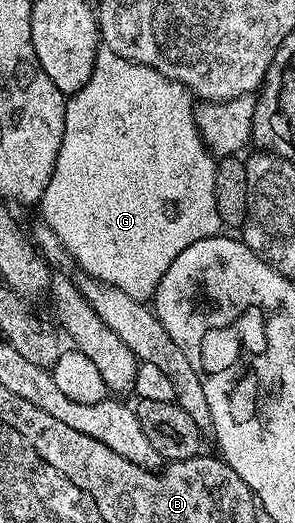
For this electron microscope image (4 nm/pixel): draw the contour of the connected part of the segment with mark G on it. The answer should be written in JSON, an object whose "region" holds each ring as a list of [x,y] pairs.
{"region":[[[99,48],[90,81],[84,83],[80,91],[69,94],[64,115],[64,139],[60,143],[60,155],[56,155],[56,167],[52,171],[52,179],[48,179],[48,187],[40,202],[41,220],[59,236],[60,243],[73,257],[73,264],[83,274],[119,288],[125,295],[130,295],[132,299],[143,303],[153,298],[160,279],[164,279],[164,271],[172,267],[172,259],[176,259],[176,255],[180,255],[184,247],[192,247],[192,243],[200,243],[200,239],[219,236],[223,228],[216,207],[216,158],[213,153],[207,151],[206,144],[202,142],[202,136],[198,133],[194,122],[195,104],[196,98],[189,89],[160,75],[160,71],[124,59],[111,49]]]}

